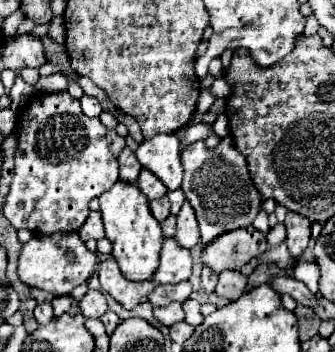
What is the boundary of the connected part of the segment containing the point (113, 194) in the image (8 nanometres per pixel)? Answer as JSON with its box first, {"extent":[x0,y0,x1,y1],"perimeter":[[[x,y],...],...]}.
{"extent":[100,181,162,281],"perimeter":[[[116,181],[108,191],[100,195],[100,213],[104,221],[106,237],[112,241],[112,255],[116,257],[120,271],[130,281],[150,279],[158,267],[158,255],[162,247],[162,229],[160,221],[154,219],[148,207],[148,199],[142,195],[136,183]]]}

